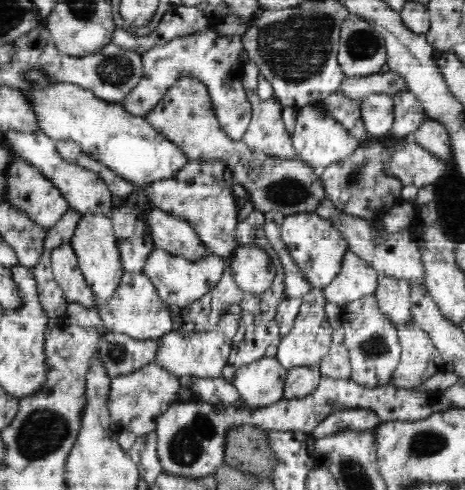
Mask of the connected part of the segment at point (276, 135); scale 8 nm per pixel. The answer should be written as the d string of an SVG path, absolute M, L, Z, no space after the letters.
M251 59L244 65L242 75L242 87L245 90L246 96L250 101L252 107L252 116L250 117L250 124L245 130L244 136L241 139L242 143L249 146L252 150L263 152L268 156L278 156L282 159L301 160L297 157L297 152L293 147L292 136L287 133L283 120L281 120L281 112L283 107L276 97L271 97L267 100L259 98L257 94L257 85L259 85L259 69L257 64Z

